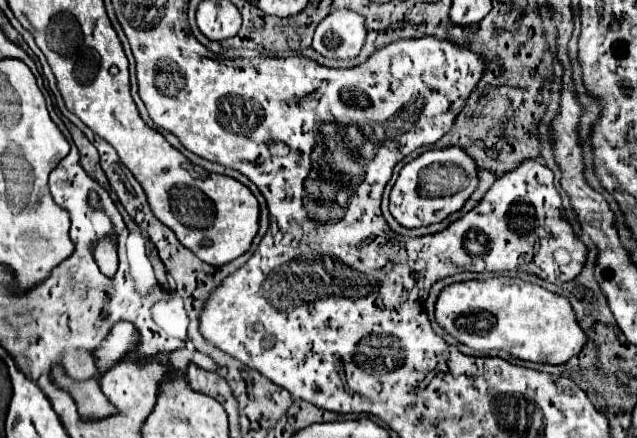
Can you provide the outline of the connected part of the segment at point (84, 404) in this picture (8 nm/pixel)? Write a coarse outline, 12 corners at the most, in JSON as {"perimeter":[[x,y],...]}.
{"perimeter":[[59,367],[53,379],[77,401],[81,417],[115,413],[95,379],[77,383]]}

